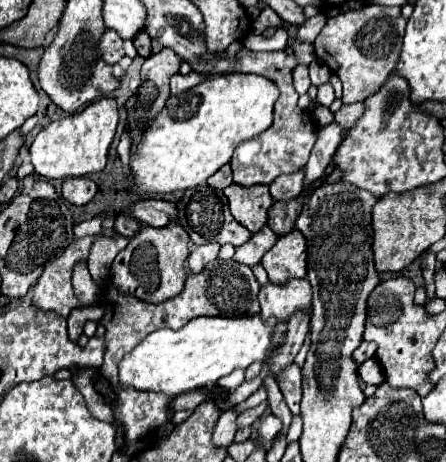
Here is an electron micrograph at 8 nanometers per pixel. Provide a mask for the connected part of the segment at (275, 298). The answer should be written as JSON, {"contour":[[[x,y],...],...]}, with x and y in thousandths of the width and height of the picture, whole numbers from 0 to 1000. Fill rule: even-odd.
{"contour":[[[657,602],[639,619],[599,615],[581,632],[585,688],[621,688],[621,732],[639,740],[643,697],[657,684],[657,671],[697,667],[697,619],[688,602]]]}

